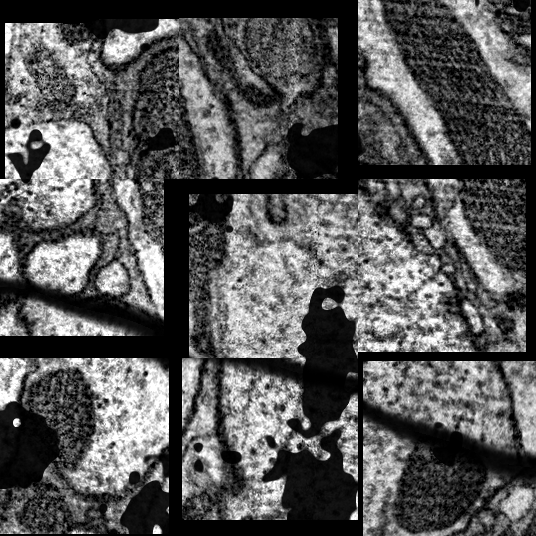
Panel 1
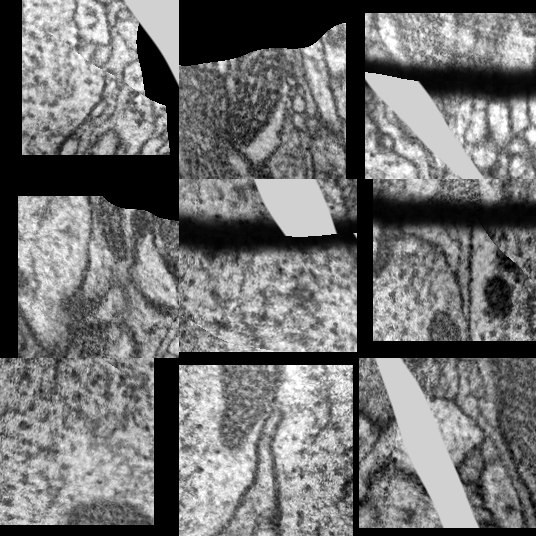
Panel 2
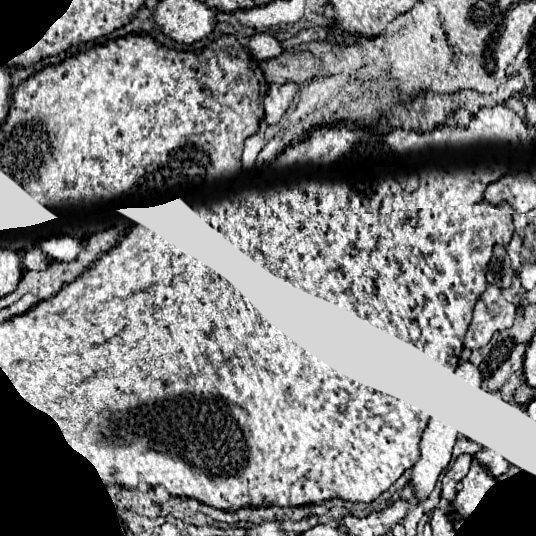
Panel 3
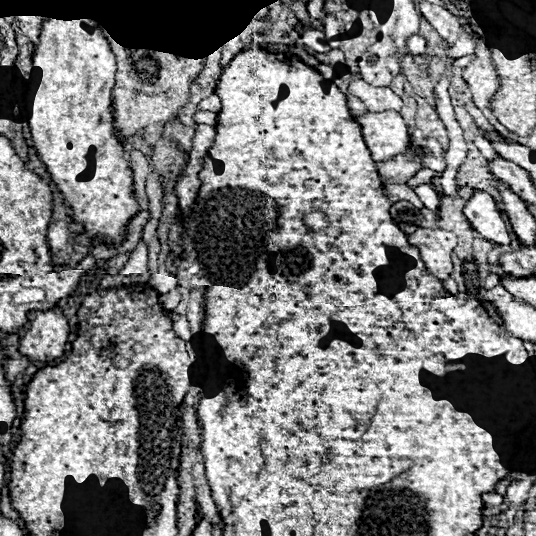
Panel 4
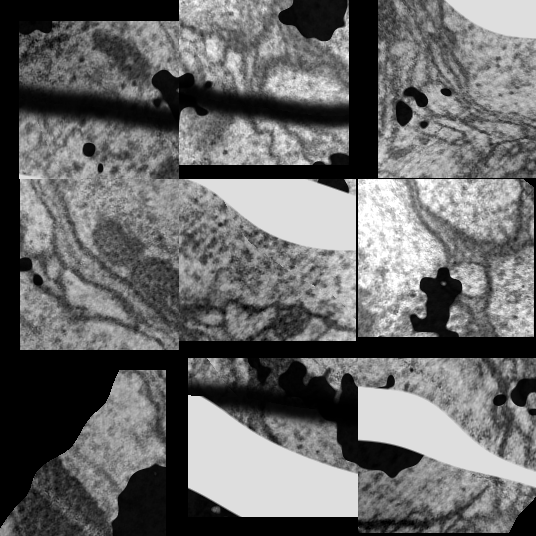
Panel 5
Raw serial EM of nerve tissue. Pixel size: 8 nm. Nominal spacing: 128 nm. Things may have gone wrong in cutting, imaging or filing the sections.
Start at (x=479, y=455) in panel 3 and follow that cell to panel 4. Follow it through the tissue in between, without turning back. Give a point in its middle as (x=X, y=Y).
(x=527, y=262)

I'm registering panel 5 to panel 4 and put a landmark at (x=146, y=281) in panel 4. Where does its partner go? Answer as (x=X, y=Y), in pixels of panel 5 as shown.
(x=250, y=58)

